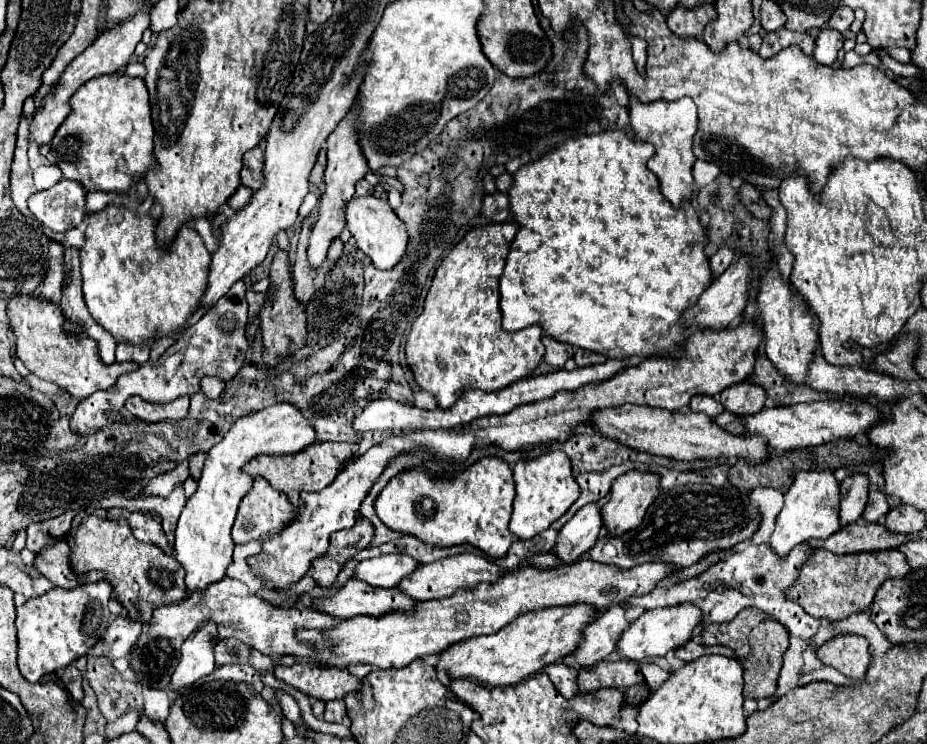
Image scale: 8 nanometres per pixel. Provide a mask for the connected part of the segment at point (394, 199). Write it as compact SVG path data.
M380 181L379 184L387 191L388 203L396 211L402 203L401 193L384 181Z

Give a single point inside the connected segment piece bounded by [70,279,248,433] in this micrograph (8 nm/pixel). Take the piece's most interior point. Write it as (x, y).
(216, 345)

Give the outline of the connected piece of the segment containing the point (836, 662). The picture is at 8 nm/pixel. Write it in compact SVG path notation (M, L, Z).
M846 633L842 637L834 637L818 647L818 659L838 669L846 677L862 679L870 665L870 653L868 653L868 639L862 635Z

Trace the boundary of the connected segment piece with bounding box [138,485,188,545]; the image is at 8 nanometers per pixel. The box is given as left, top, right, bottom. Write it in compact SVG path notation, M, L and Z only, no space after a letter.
M178 485L178 489L174 489L174 493L170 493L168 497L158 497L158 495L148 495L148 497L138 497L144 501L144 511L154 511L160 515L162 527L166 531L166 537L170 541L170 545L174 545L174 529L176 529L176 521L188 501L188 497L184 495L184 487Z

